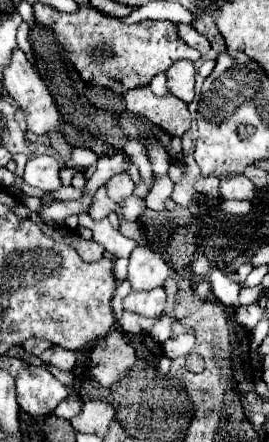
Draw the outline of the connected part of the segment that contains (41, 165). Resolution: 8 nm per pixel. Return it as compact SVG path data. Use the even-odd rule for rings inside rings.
M34 156L26 162L24 180L40 190L60 190L60 162L54 156Z

